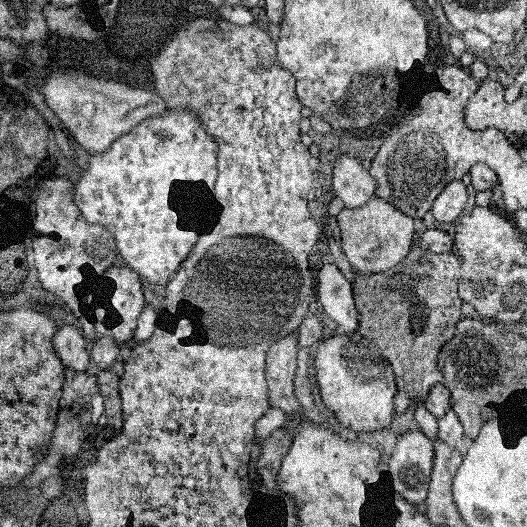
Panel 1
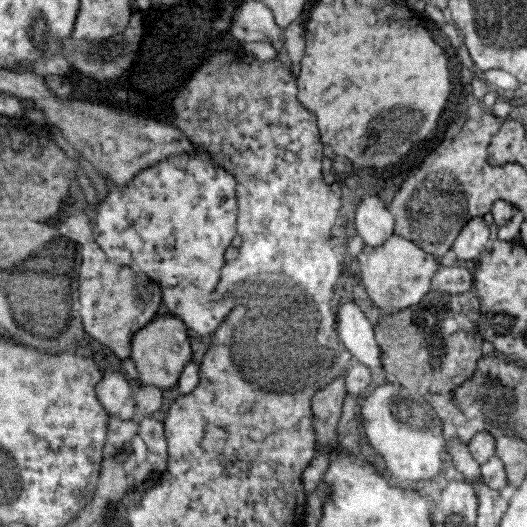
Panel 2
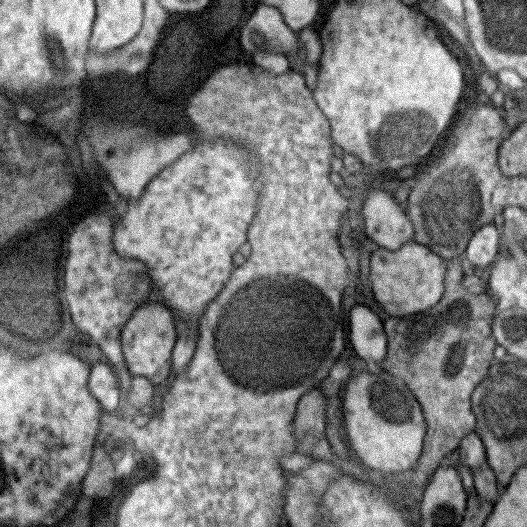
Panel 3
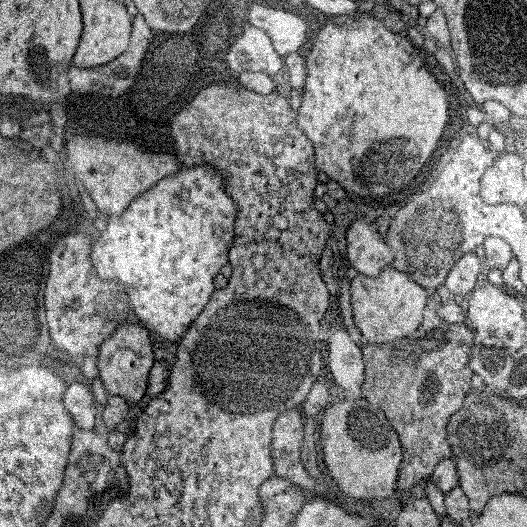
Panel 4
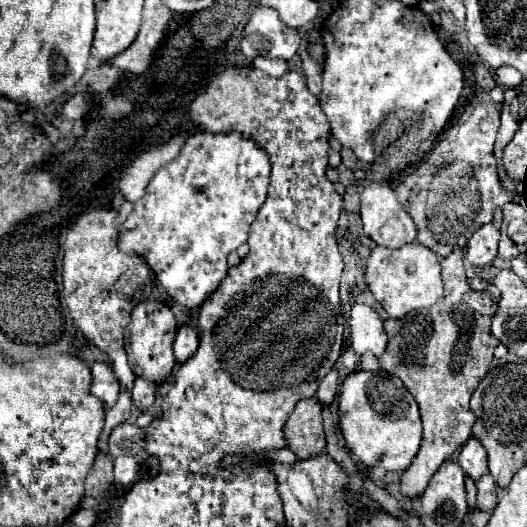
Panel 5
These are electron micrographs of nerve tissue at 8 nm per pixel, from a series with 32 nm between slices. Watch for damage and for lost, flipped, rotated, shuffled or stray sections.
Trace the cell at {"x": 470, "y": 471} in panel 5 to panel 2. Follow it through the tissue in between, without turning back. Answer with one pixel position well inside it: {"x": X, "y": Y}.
{"x": 483, "y": 445}

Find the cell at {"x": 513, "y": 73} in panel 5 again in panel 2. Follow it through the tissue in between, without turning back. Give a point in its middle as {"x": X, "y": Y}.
{"x": 500, "y": 80}

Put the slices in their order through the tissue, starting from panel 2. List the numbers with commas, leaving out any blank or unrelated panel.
2, 1, 4, 3, 5

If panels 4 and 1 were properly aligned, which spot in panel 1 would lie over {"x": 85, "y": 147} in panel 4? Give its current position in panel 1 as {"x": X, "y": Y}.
{"x": 67, "y": 88}

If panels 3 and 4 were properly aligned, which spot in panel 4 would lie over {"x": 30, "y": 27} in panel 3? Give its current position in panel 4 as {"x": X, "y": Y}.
{"x": 17, "y": 43}

